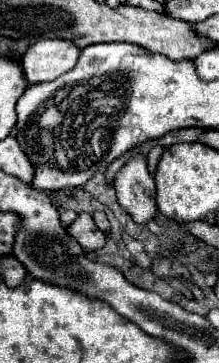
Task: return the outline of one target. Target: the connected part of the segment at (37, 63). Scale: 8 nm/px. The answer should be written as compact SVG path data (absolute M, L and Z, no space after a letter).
M42 39L34 43L22 61L24 75L28 83L44 83L54 81L56 77L70 71L78 61L80 49L72 45L72 41L60 39Z

